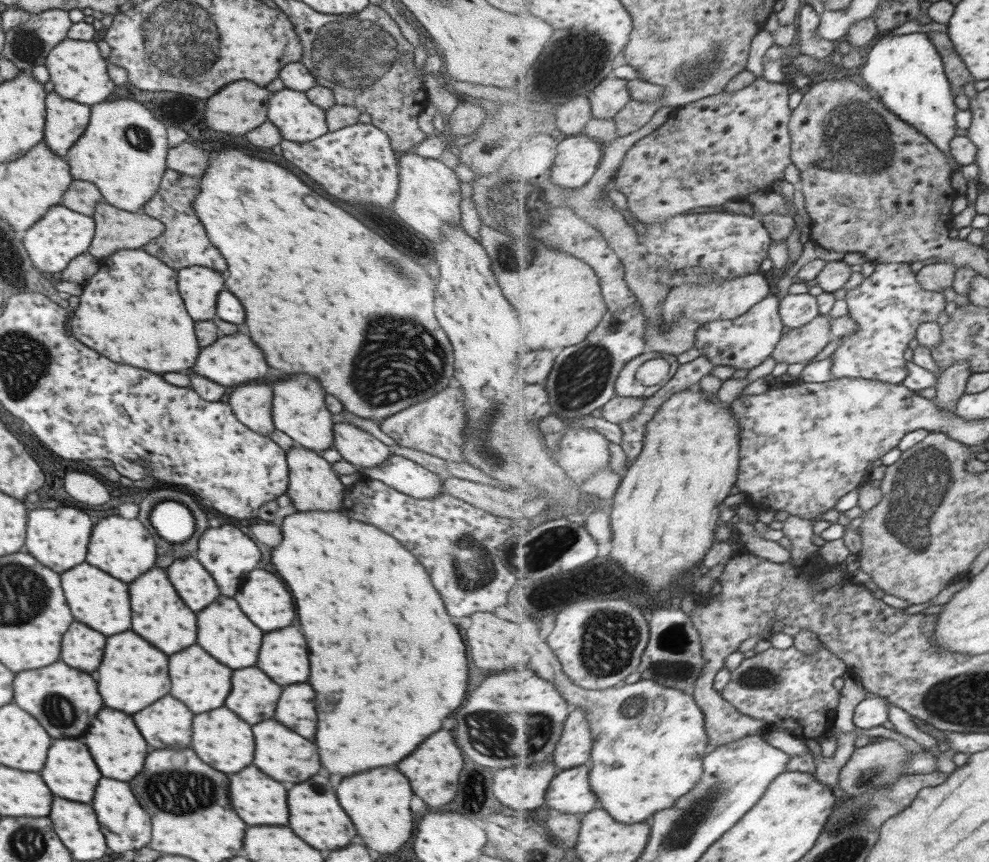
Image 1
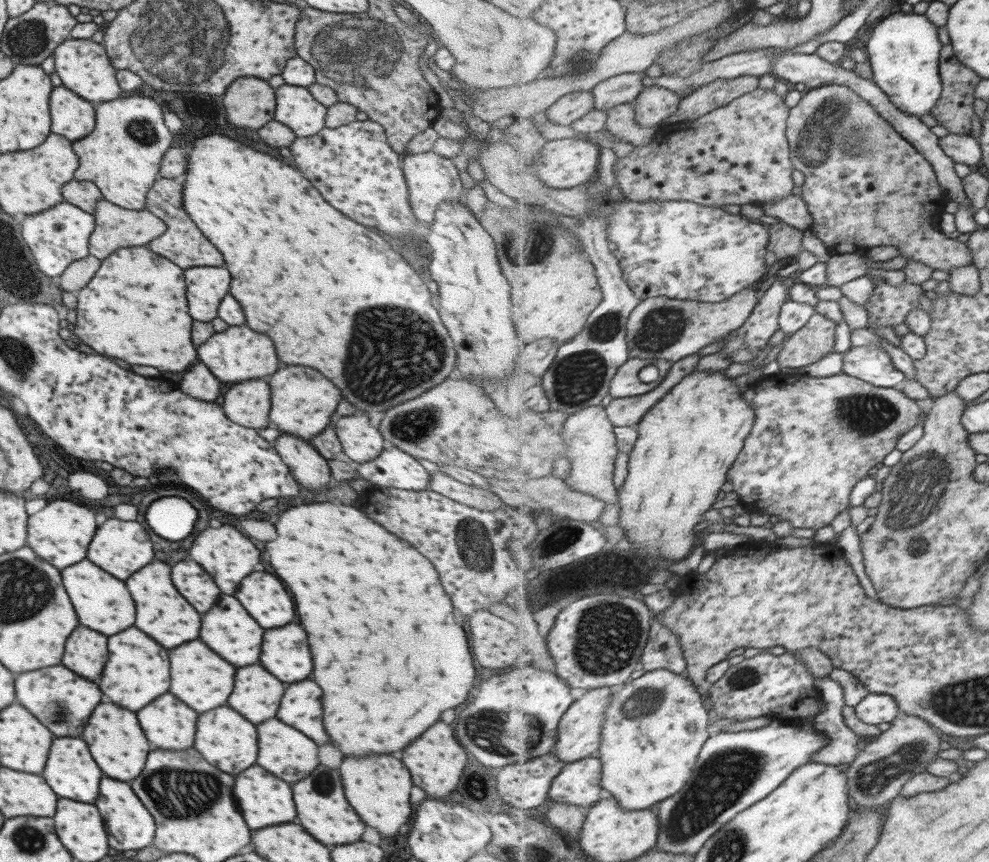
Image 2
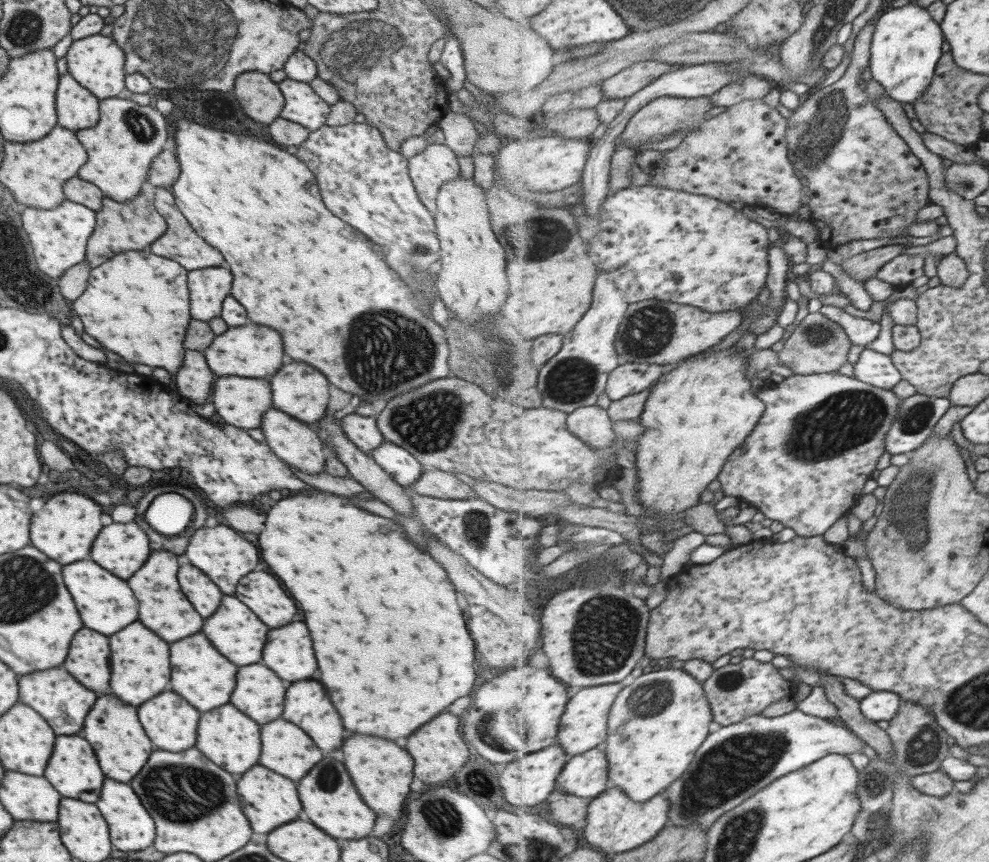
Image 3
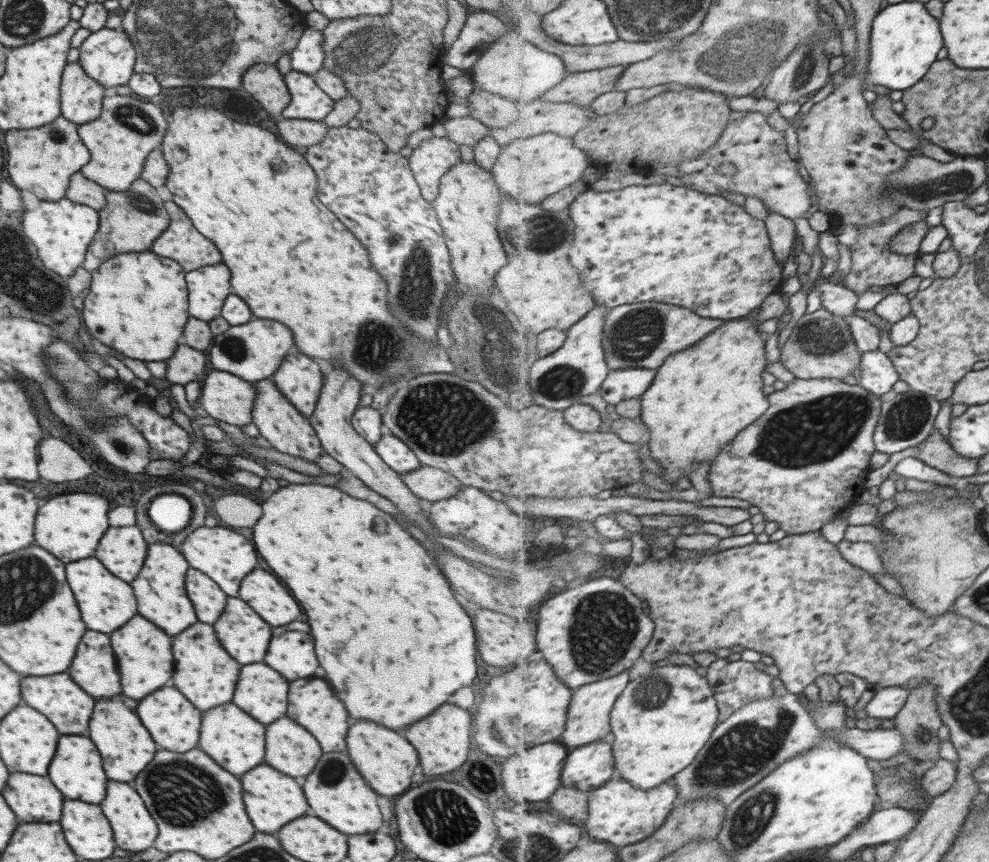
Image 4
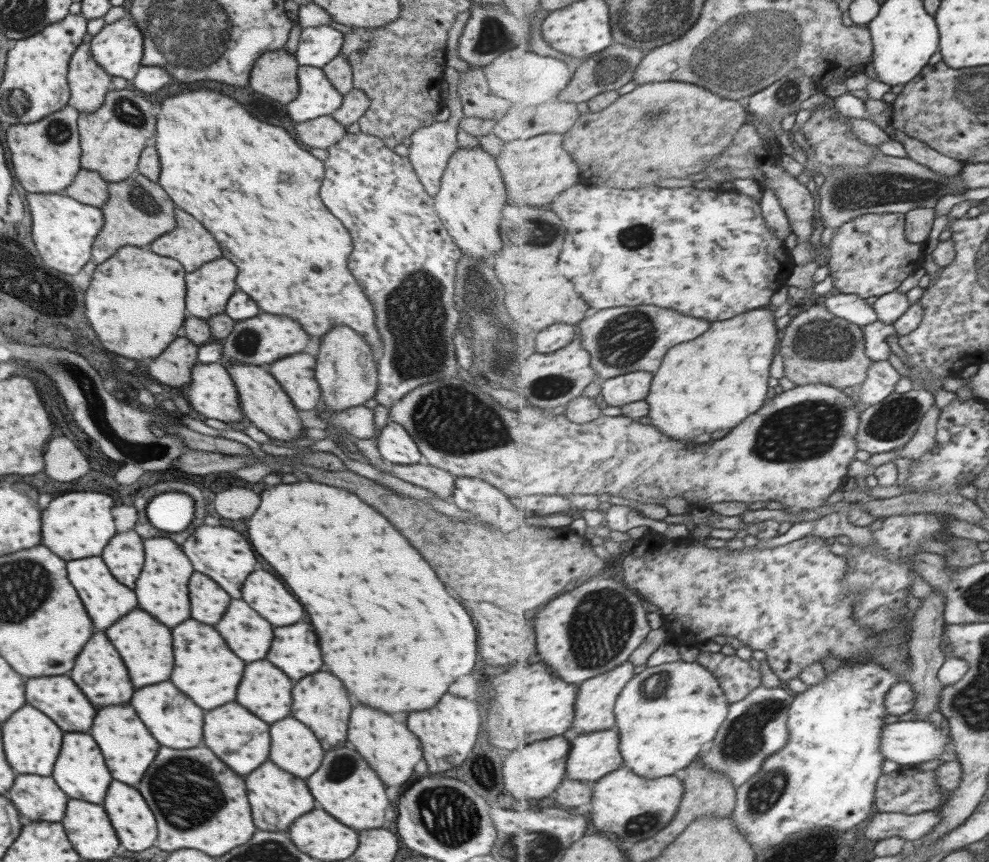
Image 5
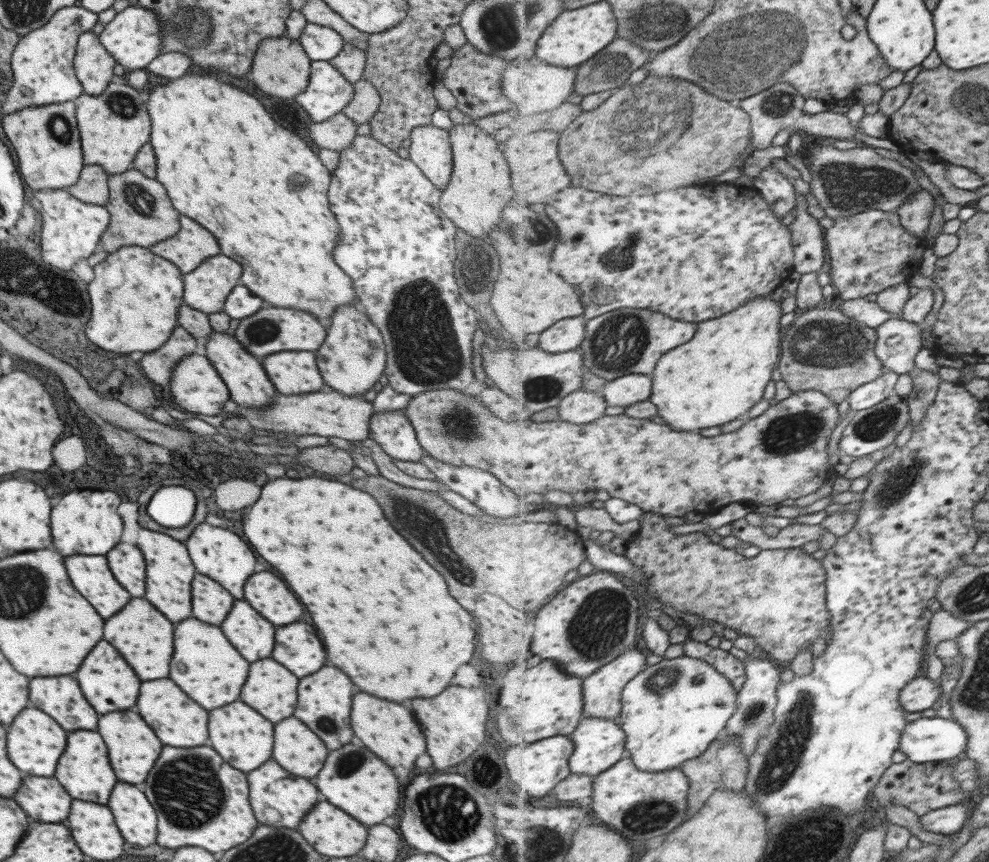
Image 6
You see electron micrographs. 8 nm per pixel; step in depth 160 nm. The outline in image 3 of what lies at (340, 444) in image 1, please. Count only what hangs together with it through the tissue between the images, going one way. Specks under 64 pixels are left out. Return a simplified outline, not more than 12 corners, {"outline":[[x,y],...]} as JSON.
{"outline":[[353,412],[340,423],[346,437],[365,454],[384,440],[376,418]]}

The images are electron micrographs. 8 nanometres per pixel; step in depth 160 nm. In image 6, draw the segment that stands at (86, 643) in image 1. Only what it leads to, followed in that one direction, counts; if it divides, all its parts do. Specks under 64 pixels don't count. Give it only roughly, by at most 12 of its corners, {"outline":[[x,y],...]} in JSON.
{"outline":[[105,640],[75,680],[97,714],[133,706],[137,676]]}

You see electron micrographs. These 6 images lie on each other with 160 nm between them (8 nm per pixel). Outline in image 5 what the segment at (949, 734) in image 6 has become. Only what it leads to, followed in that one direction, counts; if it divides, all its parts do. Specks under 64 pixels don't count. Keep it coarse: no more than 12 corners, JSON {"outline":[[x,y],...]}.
{"outline":[[897,721],[882,753],[900,766],[950,751],[951,735],[930,721]]}

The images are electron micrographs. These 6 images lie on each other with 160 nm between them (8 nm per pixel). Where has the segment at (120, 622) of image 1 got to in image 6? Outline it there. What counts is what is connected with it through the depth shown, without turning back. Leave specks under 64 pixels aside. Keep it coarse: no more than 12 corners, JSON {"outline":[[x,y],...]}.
{"outline":[[103,556],[65,558],[73,588],[105,620],[129,602]]}

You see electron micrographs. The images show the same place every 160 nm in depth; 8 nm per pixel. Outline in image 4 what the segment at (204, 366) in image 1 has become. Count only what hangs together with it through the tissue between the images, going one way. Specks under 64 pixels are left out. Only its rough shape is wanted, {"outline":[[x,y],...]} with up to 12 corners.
{"outline":[[251,320],[213,337],[209,364],[245,382],[271,376],[293,336]]}

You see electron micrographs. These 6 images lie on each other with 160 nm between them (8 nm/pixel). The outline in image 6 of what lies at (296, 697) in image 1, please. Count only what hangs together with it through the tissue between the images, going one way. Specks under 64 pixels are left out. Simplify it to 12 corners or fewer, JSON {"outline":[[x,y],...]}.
{"outline":[[325,666],[297,686],[293,712],[329,748],[351,740],[353,684]]}

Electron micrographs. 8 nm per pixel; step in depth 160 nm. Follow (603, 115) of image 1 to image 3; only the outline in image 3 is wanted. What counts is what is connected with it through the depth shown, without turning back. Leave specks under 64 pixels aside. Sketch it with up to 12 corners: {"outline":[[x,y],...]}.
{"outline":[[643,60],[603,81],[607,99],[626,100],[673,71]]}

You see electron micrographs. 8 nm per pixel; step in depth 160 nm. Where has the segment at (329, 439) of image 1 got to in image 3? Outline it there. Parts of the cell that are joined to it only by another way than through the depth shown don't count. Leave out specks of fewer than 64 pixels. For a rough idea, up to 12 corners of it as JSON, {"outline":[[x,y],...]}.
{"outline":[[289,362],[267,379],[272,406],[313,424],[326,410],[329,382]]}

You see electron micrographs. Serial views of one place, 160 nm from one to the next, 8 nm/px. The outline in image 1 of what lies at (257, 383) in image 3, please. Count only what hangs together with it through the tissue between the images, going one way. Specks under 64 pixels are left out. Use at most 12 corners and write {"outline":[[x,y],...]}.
{"outline":[[238,385],[227,404],[249,430],[269,436],[272,390]]}

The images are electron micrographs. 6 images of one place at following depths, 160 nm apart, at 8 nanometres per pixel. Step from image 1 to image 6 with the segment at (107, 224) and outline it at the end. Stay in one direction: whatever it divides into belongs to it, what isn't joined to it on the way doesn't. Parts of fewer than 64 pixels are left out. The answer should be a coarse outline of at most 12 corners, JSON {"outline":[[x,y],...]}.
{"outline":[[134,168],[108,175],[103,250],[179,230],[166,190]]}

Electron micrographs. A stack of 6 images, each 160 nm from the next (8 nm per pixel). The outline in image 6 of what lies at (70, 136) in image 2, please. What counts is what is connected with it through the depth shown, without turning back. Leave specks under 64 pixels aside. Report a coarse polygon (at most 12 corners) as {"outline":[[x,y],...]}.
{"outline":[[91,31],[76,41],[73,70],[82,92],[115,80],[115,59]]}

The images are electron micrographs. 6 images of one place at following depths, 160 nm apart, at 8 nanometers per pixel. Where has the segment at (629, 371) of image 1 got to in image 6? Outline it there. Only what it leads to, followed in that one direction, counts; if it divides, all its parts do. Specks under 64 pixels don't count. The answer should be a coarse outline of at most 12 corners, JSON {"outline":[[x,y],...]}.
{"outline":[[652,374],[608,381],[609,406],[629,407],[652,397]]}

